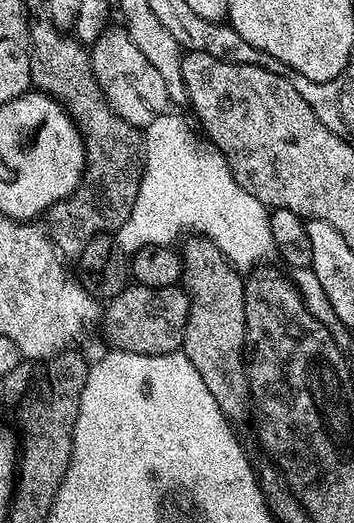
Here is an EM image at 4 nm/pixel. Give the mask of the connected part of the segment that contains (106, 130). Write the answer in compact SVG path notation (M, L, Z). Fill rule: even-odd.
M47 16L41 18L33 17L28 28L28 41L32 51L32 77L35 85L39 87L45 94L55 96L61 103L66 104L67 109L72 115L72 121L80 129L80 135L84 137L84 161L86 163L84 168L84 176L81 181L80 187L76 190L75 194L68 199L63 208L56 208L56 226L60 226L60 234L64 234L64 230L68 230L68 234L72 234L72 230L85 230L92 222L93 229L98 232L115 232L120 229L122 223L128 219L130 212L134 208L134 200L138 196L138 188L140 187L140 178L144 175L144 155L142 153L142 134L137 127L131 126L126 120L122 120L122 116L118 116L118 112L114 112L114 108L106 100L106 96L102 92L102 88L98 84L98 80L92 71L92 60L86 46L83 46L76 38L71 38L71 33L65 32L61 27L56 26L51 19Z

